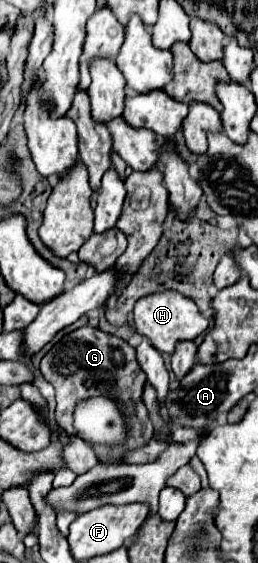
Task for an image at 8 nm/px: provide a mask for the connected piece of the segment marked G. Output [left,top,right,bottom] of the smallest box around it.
[39,327,153,451]

